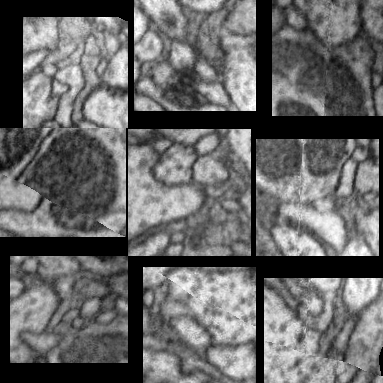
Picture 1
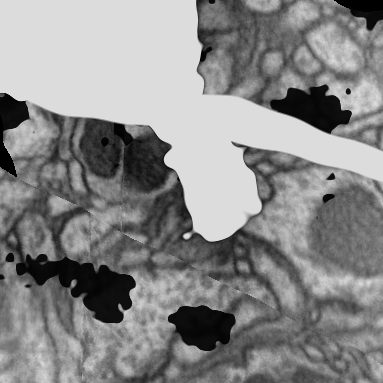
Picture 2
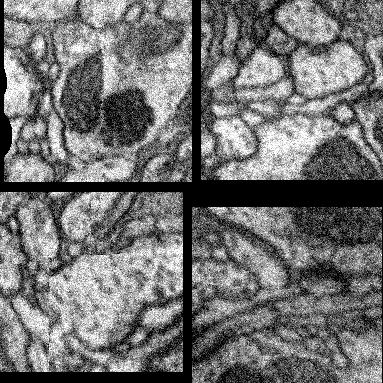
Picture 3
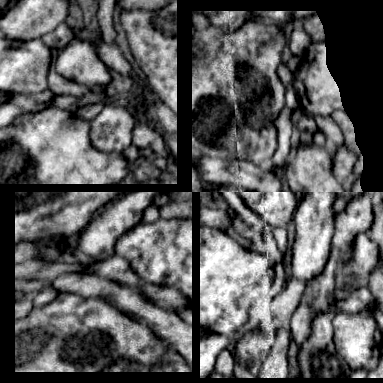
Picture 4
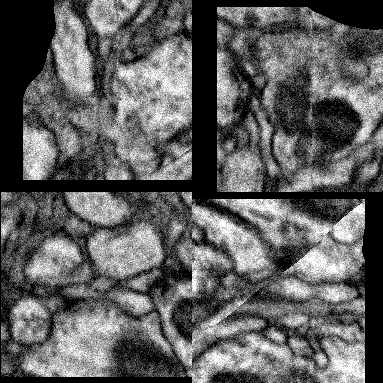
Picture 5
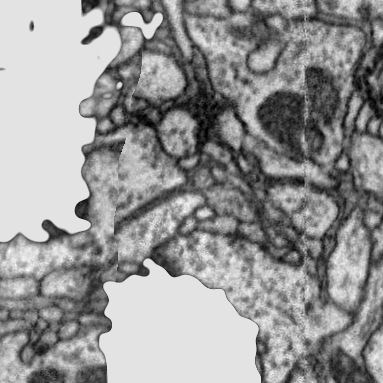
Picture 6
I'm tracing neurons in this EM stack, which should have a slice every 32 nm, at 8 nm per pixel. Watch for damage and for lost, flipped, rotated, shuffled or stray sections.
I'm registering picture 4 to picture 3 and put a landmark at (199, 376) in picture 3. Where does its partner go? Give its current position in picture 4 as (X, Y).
(136, 335)

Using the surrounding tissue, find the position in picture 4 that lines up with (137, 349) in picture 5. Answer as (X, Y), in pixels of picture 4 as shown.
(5, 162)

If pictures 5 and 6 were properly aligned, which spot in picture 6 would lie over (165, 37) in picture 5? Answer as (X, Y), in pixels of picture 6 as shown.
(257, 239)

